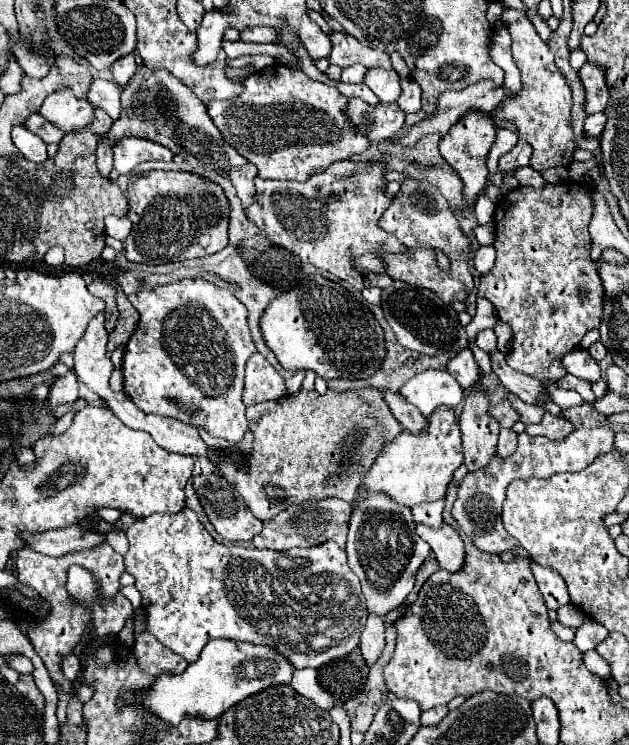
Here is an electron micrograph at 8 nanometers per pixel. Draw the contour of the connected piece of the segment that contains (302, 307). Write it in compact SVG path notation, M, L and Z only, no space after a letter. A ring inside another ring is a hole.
M323 275L277 295L261 317L261 331L283 369L311 369L323 379L371 377L385 357L383 329L373 313L343 285Z

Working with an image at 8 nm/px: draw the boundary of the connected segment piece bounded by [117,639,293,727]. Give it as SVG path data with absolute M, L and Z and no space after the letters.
M215 639L205 645L201 657L195 663L189 663L185 673L163 673L149 685L149 689L123 691L117 701L117 709L137 705L171 727L179 725L187 717L211 721L225 713L231 705L243 701L245 697L263 691L271 685L289 683L291 677L293 667L275 649L255 647L251 643L237 643L229 639Z

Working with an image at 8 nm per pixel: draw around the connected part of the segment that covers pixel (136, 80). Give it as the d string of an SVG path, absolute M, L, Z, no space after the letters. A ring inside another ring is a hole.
M137 65L135 77L131 77L121 93L121 105L123 113L107 133L109 143L105 141L97 145L97 169L103 179L109 179L109 173L113 171L111 143L127 135L145 137L159 145L167 145L167 149L171 149L175 155L181 153L181 157L191 167L205 167L217 173L227 173L229 167L247 163L229 143L225 143L219 129L207 115L207 107L195 97L195 93L191 93L191 89L187 89L175 75L163 69L153 71L147 69L147 65Z

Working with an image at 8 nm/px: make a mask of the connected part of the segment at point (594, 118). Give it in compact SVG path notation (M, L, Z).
M595 113L595 115L589 115L589 117L585 119L585 131L587 131L589 135L599 137L601 131L603 131L603 127L605 127L605 113Z

